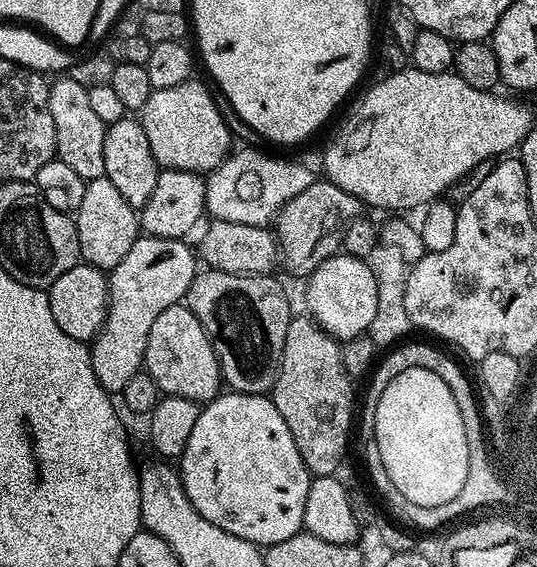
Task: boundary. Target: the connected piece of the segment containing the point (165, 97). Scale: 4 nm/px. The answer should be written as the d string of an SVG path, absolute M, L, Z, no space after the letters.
M198 79L177 83L177 87L151 90L141 120L145 135L149 135L149 147L153 147L153 159L160 167L206 175L232 152L231 133L223 122L220 102L212 93Z

